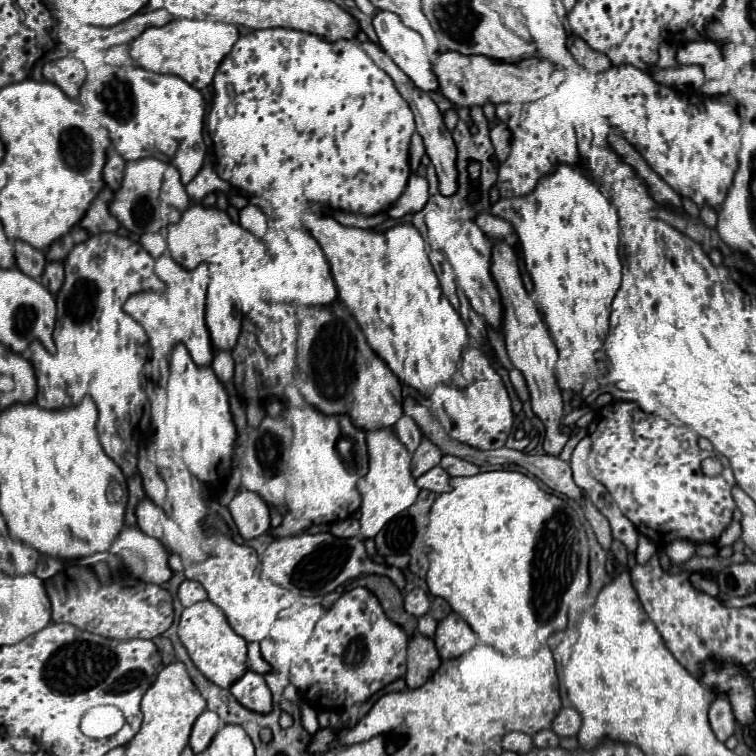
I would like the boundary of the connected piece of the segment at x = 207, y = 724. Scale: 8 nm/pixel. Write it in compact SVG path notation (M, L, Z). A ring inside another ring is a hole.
M203 711L197 717L197 721L193 725L193 731L191 731L191 739L189 739L189 747L193 749L195 755L203 753L209 747L209 743L217 735L219 727L221 727L221 721L213 711Z

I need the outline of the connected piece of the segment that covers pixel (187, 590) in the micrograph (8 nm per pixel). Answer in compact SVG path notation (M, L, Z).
M183 581L181 583L179 601L183 603L183 607L191 607L193 603L199 603L205 599L207 599L207 591L197 581Z

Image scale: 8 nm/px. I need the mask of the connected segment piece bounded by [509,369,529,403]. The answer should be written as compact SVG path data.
M511 369L511 371L509 371L509 379L511 379L513 387L515 387L515 393L517 393L517 397L519 397L519 399L525 403L525 401L529 399L529 391L527 391L527 383L525 383L525 379L523 379L521 371L517 371L517 369Z

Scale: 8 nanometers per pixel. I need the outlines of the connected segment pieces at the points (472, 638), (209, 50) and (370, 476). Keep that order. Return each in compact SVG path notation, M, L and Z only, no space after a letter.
M451 613L449 617L445 617L435 633L435 645L437 645L437 653L443 661L447 659L455 659L467 651L471 651L471 647L475 647L477 643L477 635L473 633L473 629L455 613Z
M175 19L163 27L151 27L143 35L139 35L131 43L131 57L135 65L143 69L163 75L179 75L193 87L205 89L207 85L211 85L219 63L229 55L237 39L239 29L231 23L215 19Z
M381 429L367 433L367 447L369 447L369 473L359 479L357 491L361 493L362 503L360 512L360 533L363 539L373 539L387 521L395 515L411 507L419 495L419 487L411 475L411 455L407 453L405 445L395 437L393 429Z

